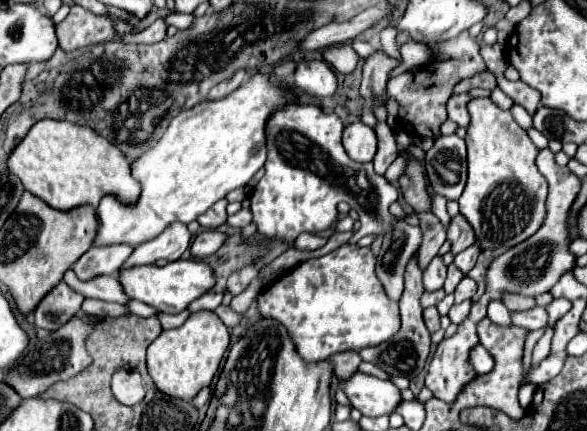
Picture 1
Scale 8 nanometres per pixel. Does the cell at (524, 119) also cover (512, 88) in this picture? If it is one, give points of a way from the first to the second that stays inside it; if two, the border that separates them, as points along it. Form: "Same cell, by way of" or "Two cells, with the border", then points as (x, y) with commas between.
Two cells, with the border (515, 104), (521, 106), (522, 108), (525, 108), (526, 112), (532, 116)

